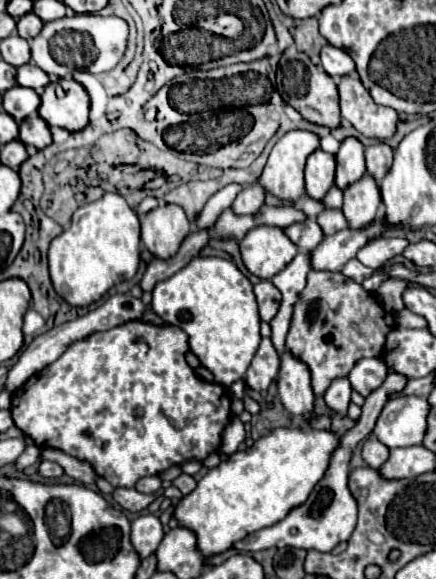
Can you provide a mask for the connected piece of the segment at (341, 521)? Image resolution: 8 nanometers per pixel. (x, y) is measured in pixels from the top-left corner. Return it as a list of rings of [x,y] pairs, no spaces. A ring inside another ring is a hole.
[[[388,374],[384,384],[366,398],[360,420],[356,422],[356,426],[350,432],[340,436],[340,446],[336,446],[336,450],[332,452],[332,462],[328,464],[328,474],[324,474],[324,478],[314,486],[312,494],[308,496],[308,502],[304,502],[304,506],[298,506],[296,510],[292,510],[292,514],[286,514],[286,518],[282,518],[278,524],[258,530],[256,534],[248,534],[244,540],[236,542],[234,548],[244,550],[244,552],[256,552],[256,550],[264,550],[264,548],[294,546],[294,548],[304,548],[304,550],[330,552],[340,542],[346,542],[352,536],[352,530],[356,526],[356,500],[352,498],[352,494],[348,490],[348,464],[350,464],[352,452],[354,452],[356,444],[372,432],[372,428],[380,416],[380,410],[386,404],[386,396],[396,390],[402,390],[404,384],[406,384],[404,376]],[[292,530],[296,530],[296,534],[292,534]]]

